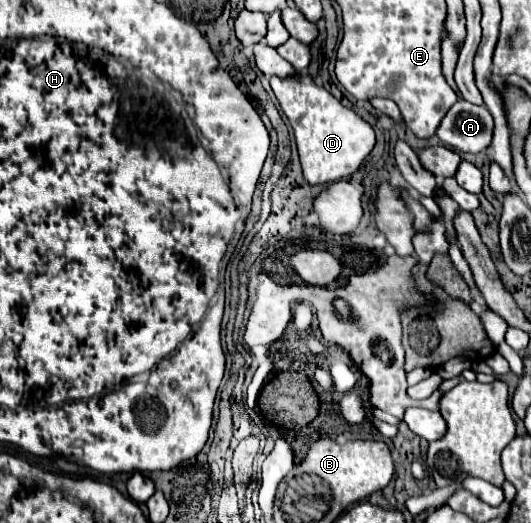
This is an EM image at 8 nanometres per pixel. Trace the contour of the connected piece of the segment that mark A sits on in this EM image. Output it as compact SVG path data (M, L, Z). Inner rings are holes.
M459 98L445 114L437 136L443 144L459 152L485 152L491 146L493 116L487 106L475 106Z

